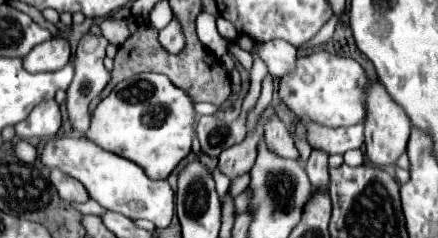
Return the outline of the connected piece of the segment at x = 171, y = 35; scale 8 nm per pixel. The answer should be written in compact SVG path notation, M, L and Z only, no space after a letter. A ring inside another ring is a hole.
M172 18L170 24L164 30L160 30L158 40L160 40L162 48L166 52L170 52L170 54L178 54L182 50L182 46L186 46L186 38L184 38L182 28L180 28L180 24L178 24L176 18Z

